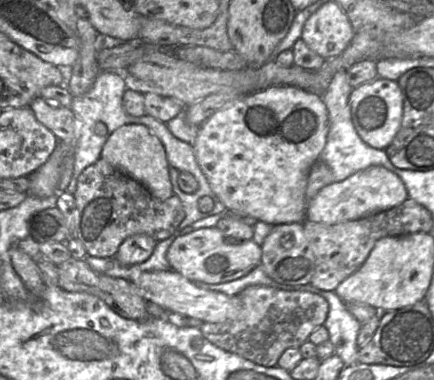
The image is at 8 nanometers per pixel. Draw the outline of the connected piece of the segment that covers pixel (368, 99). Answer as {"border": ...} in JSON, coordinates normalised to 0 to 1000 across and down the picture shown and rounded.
{"border":[[[869,203],[816,232],[804,255],[813,332],[839,376],[885,395],[917,347],[929,300],[929,253],[915,213]]]}

